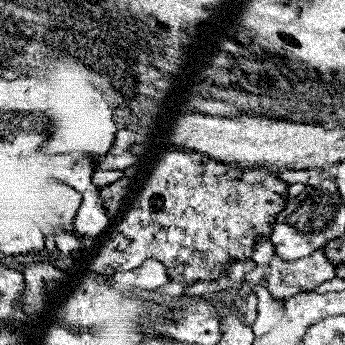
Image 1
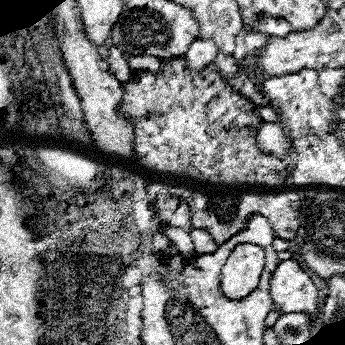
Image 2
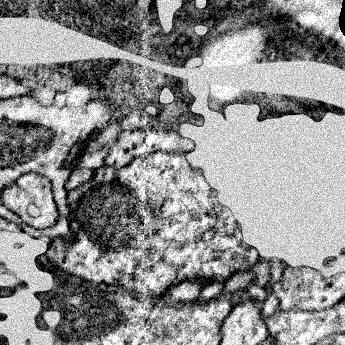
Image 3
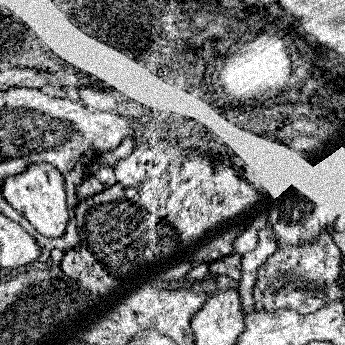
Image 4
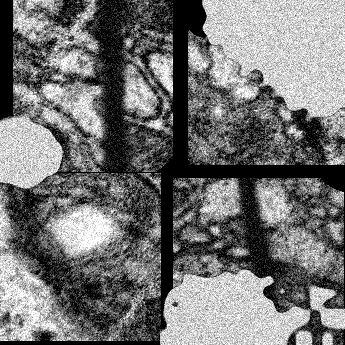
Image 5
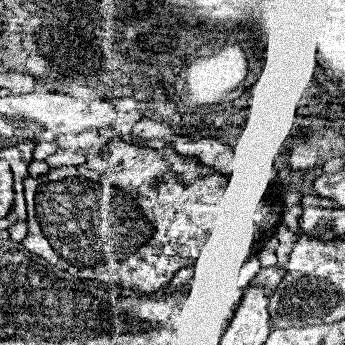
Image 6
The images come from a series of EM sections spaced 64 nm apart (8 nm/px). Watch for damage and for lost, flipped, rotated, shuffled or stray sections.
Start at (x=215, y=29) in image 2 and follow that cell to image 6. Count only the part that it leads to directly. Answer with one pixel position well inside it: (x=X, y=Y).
(x=325, y=282)

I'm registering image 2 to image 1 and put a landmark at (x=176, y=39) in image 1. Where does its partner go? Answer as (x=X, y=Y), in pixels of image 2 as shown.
(x=52, y=238)

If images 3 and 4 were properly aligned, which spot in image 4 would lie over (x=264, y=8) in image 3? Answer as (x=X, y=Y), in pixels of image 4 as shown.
(x=282, y=24)

